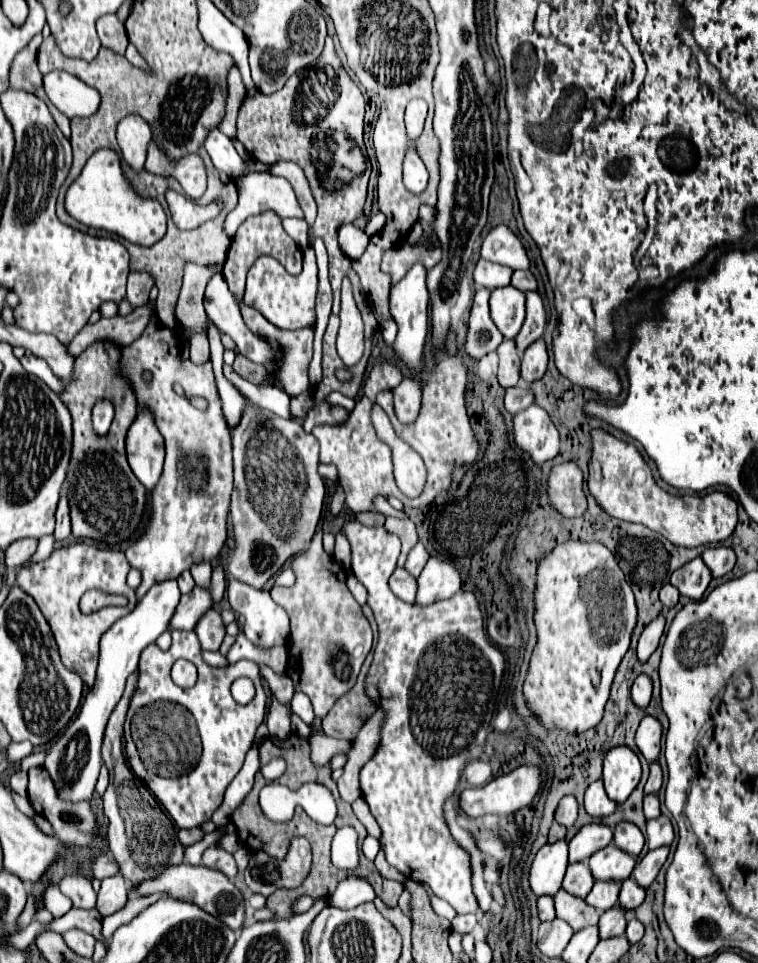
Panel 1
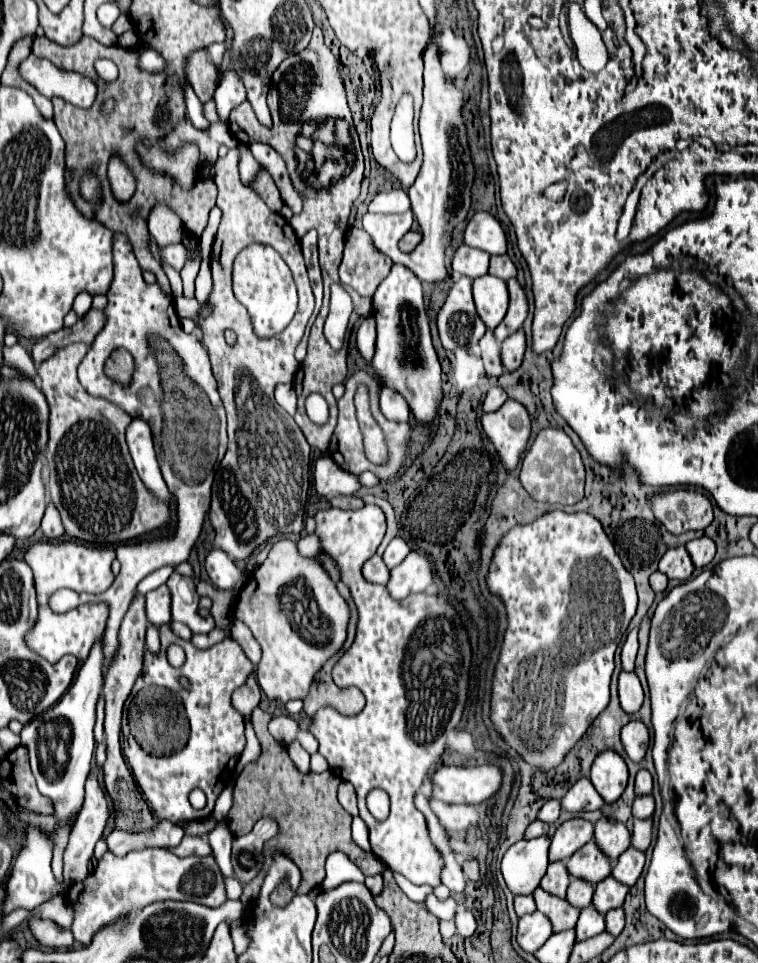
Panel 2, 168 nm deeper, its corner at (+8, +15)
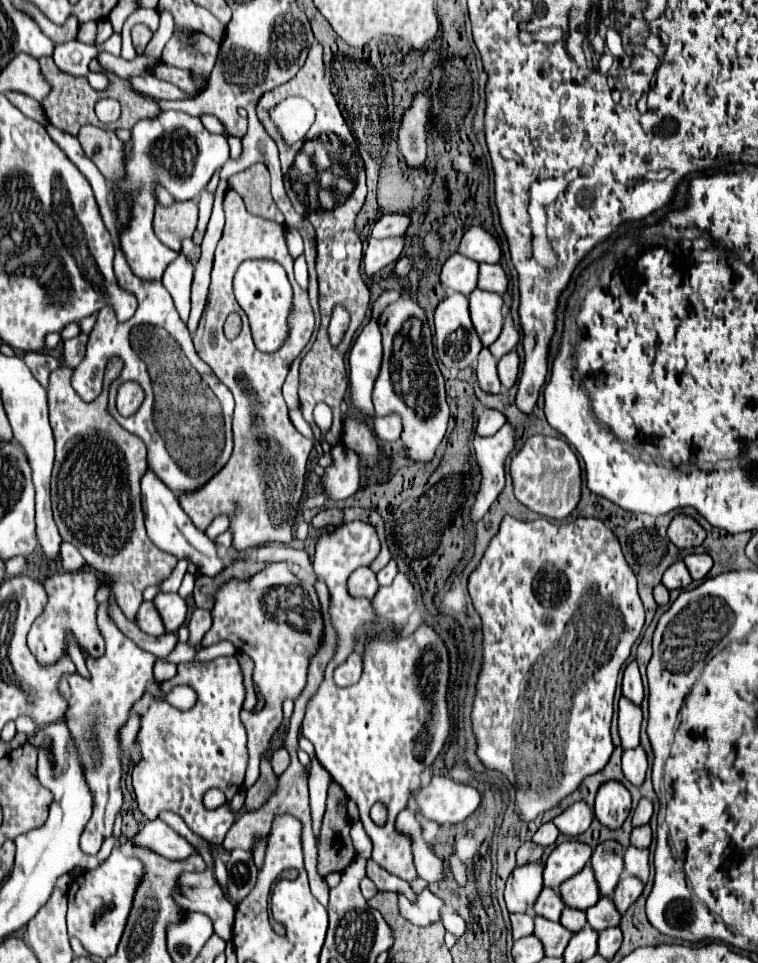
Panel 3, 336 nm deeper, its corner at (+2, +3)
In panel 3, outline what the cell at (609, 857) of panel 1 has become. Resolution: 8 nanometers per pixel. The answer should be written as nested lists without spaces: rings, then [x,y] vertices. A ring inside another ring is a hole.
[[[590,866],[578,872],[578,876],[572,876],[570,880],[566,880],[558,892],[562,902],[568,908],[576,908],[576,910],[588,910],[600,898],[598,886],[594,882],[594,872]]]

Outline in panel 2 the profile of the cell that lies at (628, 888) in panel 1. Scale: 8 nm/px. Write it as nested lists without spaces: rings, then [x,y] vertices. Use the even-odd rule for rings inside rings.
[[[608,876],[604,878],[600,884],[596,884],[596,892],[594,892],[594,908],[602,914],[606,914],[612,908],[620,908],[624,904],[624,898],[628,894],[628,886],[620,884],[616,878]]]

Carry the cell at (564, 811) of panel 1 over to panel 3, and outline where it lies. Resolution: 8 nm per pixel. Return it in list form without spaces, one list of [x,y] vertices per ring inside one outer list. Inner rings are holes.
[[[548,822],[548,824],[542,824],[542,826],[536,830],[536,834],[532,836],[532,842],[546,848],[546,846],[554,844],[556,838],[558,838],[558,828],[556,828],[552,822]]]

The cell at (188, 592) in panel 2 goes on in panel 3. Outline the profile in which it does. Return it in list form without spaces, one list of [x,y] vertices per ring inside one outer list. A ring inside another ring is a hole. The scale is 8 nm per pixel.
[[[158,594],[154,596],[154,606],[162,616],[166,632],[176,632],[186,620],[186,602],[178,594]]]

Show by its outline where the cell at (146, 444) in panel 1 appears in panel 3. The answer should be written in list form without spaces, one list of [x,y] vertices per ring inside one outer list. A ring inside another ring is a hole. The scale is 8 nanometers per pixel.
[[[152,470],[142,476],[142,508],[146,516],[148,536],[160,550],[170,552],[178,560],[190,560],[206,576],[216,576],[224,568],[224,562],[216,556],[214,542],[192,524],[190,516],[180,508],[176,494]]]

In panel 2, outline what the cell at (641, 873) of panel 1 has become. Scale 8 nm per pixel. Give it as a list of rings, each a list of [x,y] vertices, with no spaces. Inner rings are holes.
[[[628,848],[626,852],[620,854],[618,858],[618,864],[612,868],[612,876],[626,884],[626,886],[634,886],[634,882],[640,878],[642,874],[642,868],[644,868],[644,852],[636,850],[636,848]]]

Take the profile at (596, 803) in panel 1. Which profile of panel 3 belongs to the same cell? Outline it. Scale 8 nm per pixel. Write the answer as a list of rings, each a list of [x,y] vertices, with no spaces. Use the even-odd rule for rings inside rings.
[[[576,802],[576,804],[568,806],[560,816],[556,816],[554,824],[556,824],[556,828],[562,834],[566,834],[566,836],[578,836],[578,834],[584,834],[588,830],[592,818],[594,818],[594,814],[588,808],[588,804]]]

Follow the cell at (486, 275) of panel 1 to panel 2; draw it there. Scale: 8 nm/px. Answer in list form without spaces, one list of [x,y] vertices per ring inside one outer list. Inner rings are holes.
[[[464,244],[454,254],[452,270],[474,280],[478,276],[488,274],[488,260],[490,260],[490,254],[488,252],[480,252],[478,248],[468,248]]]

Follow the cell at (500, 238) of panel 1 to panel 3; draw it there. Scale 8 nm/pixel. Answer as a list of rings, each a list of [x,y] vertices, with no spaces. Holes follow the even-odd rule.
[[[470,226],[460,244],[458,244],[458,254],[464,254],[470,260],[476,262],[488,262],[488,264],[496,264],[500,260],[500,246],[494,240],[494,236],[490,236],[484,228],[480,226]]]

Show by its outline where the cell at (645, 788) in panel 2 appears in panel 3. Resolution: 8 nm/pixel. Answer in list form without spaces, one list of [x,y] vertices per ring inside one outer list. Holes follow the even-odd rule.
[[[642,798],[634,816],[632,816],[632,826],[644,826],[652,818],[652,802],[648,798]]]

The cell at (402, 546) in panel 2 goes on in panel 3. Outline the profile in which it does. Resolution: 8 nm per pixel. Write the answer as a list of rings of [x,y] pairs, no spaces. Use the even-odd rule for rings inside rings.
[[[390,560],[388,564],[386,564],[386,568],[382,568],[378,574],[376,574],[376,580],[378,580],[378,584],[380,586],[388,586],[392,580],[394,580],[394,576],[398,574],[398,568],[396,568],[396,562],[394,560]]]

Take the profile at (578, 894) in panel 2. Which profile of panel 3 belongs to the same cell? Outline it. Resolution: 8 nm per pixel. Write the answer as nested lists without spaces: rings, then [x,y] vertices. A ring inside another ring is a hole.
[[[564,908],[562,916],[560,916],[560,924],[570,932],[578,932],[586,926],[586,914],[576,908]]]

